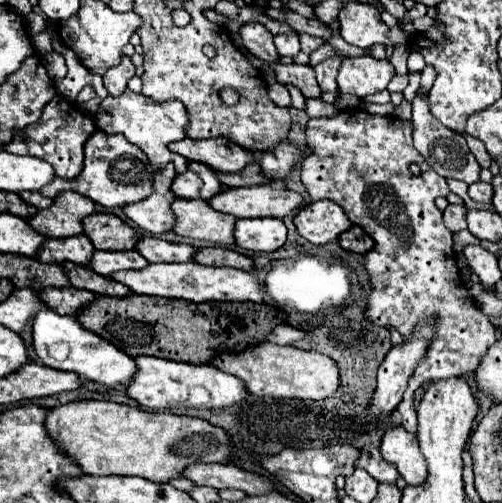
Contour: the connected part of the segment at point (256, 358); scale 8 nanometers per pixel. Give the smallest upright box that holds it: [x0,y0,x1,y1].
[210,341,340,401]

